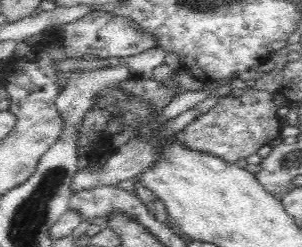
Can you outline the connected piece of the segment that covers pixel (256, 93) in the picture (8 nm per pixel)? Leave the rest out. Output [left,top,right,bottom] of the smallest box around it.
[181,88,282,163]

